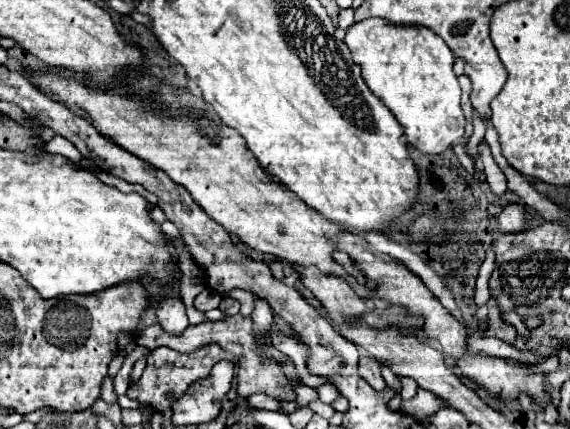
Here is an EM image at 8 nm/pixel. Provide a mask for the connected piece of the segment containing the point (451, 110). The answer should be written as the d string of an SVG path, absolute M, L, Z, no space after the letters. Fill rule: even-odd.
M370 18L352 24L344 42L360 66L368 88L404 126L410 146L424 154L442 154L464 136L466 120L460 108L458 78L452 70L454 54L432 30Z

